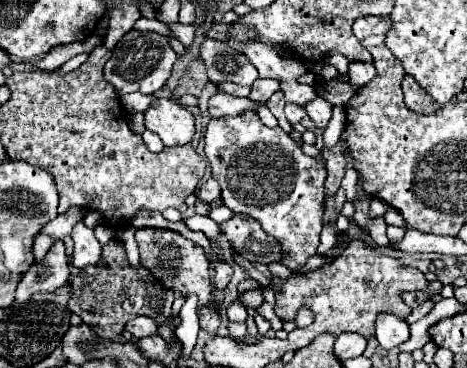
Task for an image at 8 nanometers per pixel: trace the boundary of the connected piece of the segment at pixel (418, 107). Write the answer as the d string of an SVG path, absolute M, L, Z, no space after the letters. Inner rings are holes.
M404 76L404 82L402 82L402 88L404 88L404 102L408 108L412 108L414 112L418 114L434 114L440 106L428 96L428 92L418 84L414 82L414 76Z

